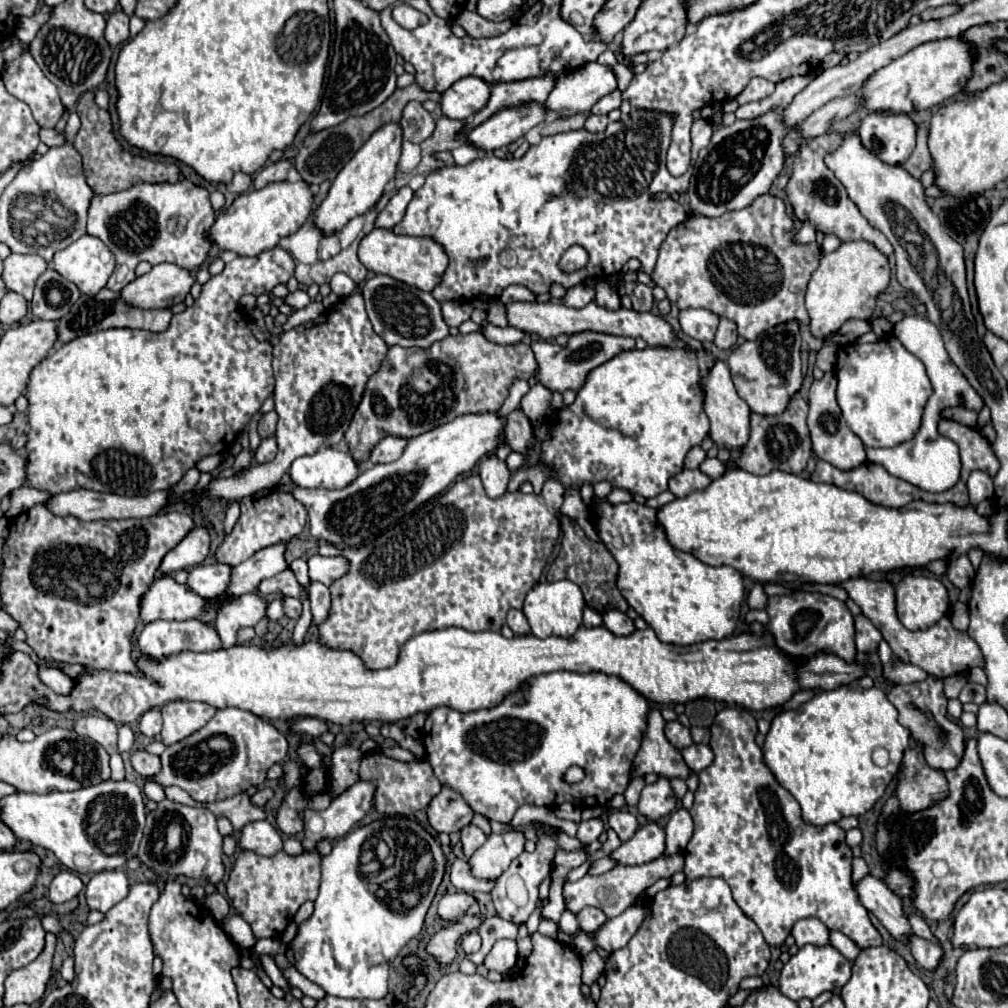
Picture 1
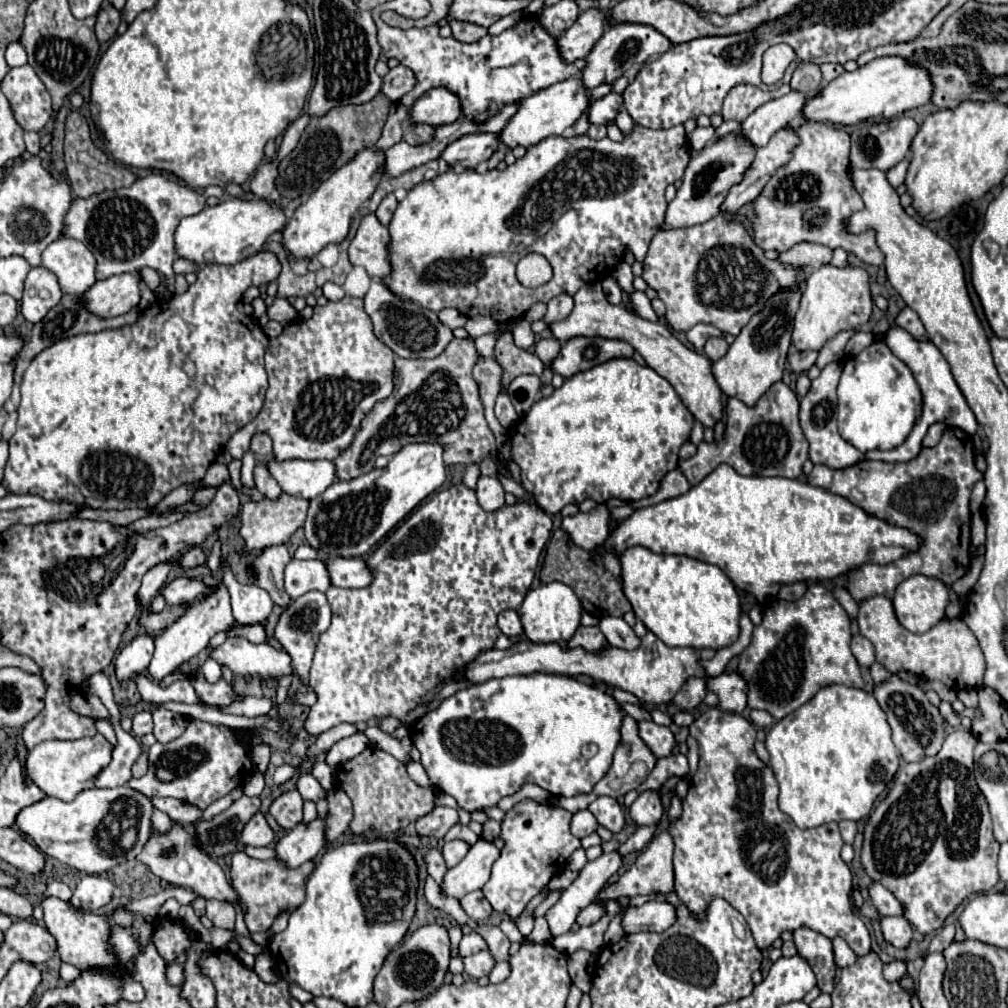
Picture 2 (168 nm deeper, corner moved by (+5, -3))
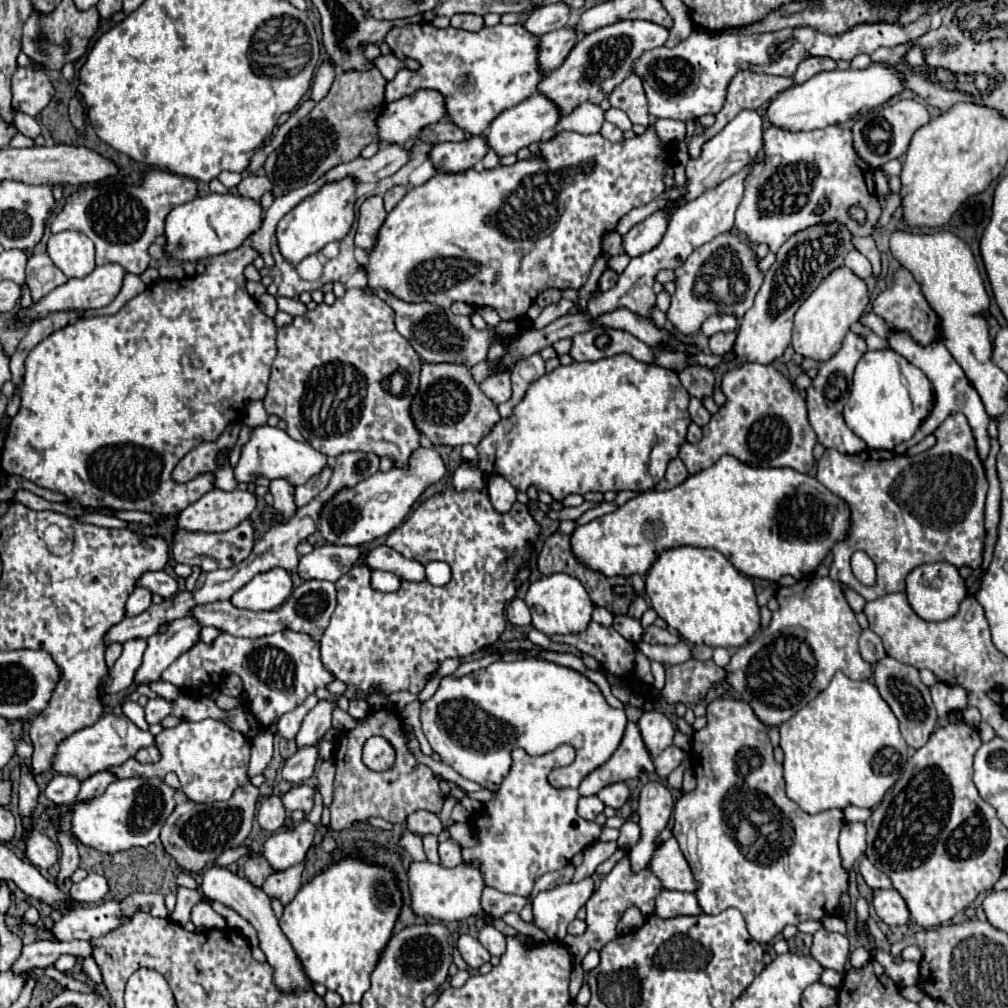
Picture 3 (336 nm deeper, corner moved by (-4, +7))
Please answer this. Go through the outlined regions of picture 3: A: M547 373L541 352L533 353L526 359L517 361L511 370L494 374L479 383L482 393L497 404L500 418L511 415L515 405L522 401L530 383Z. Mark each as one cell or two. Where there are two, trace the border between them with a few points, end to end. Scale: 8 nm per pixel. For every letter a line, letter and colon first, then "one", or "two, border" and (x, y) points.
A: two, border (509, 370), (511, 395), (507, 400), (497, 404)

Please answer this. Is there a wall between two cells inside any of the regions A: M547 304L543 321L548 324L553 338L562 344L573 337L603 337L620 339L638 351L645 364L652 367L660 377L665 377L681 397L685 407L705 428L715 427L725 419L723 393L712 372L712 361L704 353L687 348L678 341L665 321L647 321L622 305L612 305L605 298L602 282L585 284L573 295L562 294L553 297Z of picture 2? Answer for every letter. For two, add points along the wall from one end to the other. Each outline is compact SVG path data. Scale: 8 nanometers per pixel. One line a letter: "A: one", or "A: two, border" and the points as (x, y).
A: two, border (572, 295), (573, 305), (568, 315), (548, 324)

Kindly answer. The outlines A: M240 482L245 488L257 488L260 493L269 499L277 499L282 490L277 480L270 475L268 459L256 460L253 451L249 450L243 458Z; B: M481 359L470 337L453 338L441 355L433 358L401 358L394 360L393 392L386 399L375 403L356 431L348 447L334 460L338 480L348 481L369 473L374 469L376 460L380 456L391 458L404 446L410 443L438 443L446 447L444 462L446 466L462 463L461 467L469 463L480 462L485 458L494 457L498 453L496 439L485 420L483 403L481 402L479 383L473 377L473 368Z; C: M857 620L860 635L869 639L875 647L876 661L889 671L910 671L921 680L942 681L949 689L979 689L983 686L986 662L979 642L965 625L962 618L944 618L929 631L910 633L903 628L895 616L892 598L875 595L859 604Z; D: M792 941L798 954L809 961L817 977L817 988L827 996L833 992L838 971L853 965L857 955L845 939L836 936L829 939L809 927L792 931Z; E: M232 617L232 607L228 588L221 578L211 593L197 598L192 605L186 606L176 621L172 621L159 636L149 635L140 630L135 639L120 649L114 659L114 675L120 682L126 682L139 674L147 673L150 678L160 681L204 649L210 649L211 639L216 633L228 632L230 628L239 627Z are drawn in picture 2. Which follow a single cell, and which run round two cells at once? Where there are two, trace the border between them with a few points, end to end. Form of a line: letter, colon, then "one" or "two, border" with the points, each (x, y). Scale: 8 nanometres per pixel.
A: two, border (257, 461), (253, 468), (255, 486)
B: one
C: one
D: two, border (831, 939), (833, 960), (837, 971)
E: two, border (156, 636), (152, 654), (147, 672)

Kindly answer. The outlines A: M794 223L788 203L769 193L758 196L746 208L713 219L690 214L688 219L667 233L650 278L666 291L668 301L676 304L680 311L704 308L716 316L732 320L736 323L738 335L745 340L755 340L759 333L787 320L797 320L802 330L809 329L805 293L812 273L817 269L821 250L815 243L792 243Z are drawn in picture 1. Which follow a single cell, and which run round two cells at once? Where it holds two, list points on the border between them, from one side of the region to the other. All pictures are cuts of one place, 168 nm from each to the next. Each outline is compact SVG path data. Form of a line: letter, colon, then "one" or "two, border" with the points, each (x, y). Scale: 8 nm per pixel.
A: one

